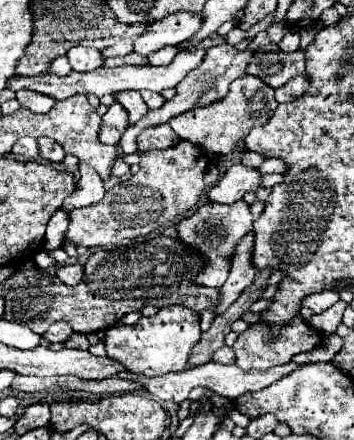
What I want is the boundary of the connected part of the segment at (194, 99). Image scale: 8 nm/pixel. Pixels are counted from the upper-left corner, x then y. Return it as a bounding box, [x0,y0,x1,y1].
[119,31,269,153]

